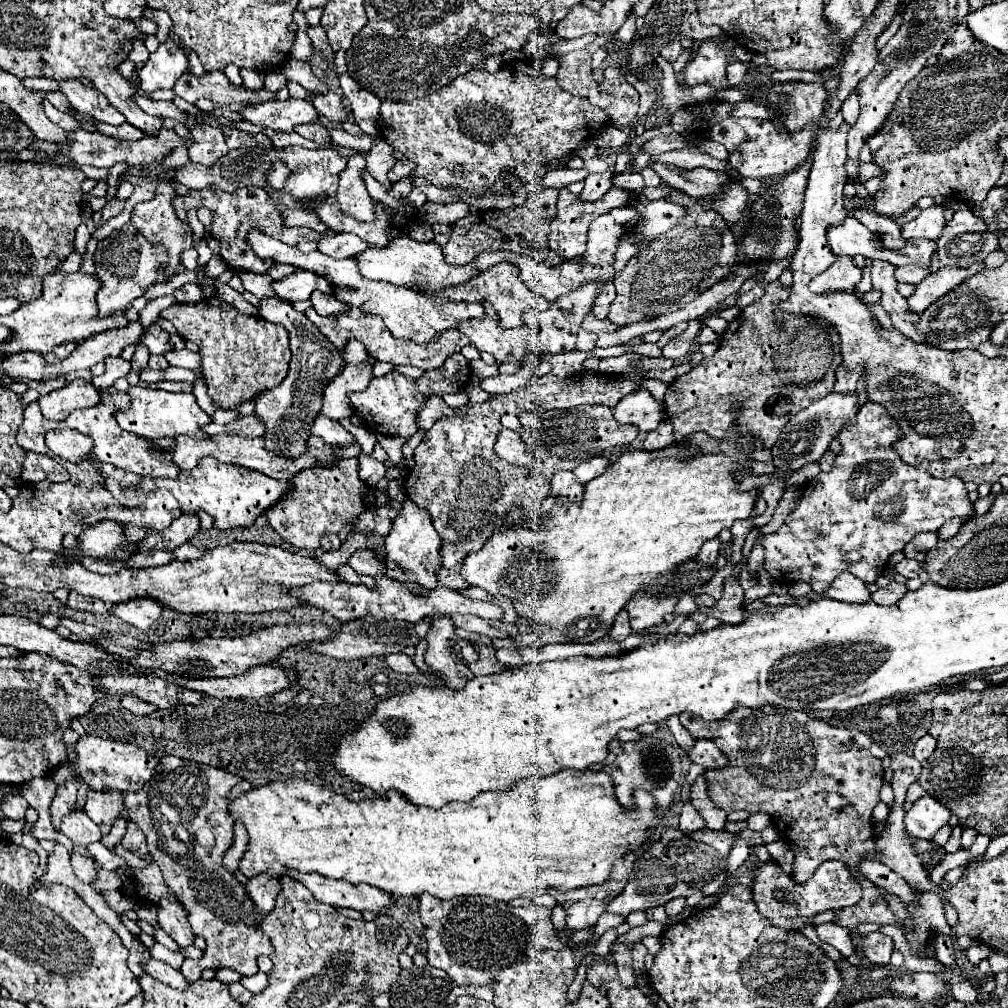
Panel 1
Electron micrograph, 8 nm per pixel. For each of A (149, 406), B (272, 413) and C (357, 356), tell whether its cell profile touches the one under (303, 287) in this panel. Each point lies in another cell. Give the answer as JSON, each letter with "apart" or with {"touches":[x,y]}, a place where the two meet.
{"A":"apart","B":{"touches":[285,299]},"C":"apart"}

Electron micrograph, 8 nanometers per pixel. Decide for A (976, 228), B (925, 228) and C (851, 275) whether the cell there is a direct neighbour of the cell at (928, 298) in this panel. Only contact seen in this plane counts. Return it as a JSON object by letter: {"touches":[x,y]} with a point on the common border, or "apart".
{"A":{"touches":[962,266]},"B":"apart","C":"apart"}

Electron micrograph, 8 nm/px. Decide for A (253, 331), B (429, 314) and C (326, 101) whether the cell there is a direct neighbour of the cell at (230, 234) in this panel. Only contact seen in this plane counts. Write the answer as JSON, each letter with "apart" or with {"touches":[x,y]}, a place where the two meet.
{"A":"apart","B":{"touches":[267,234]},"C":"apart"}

